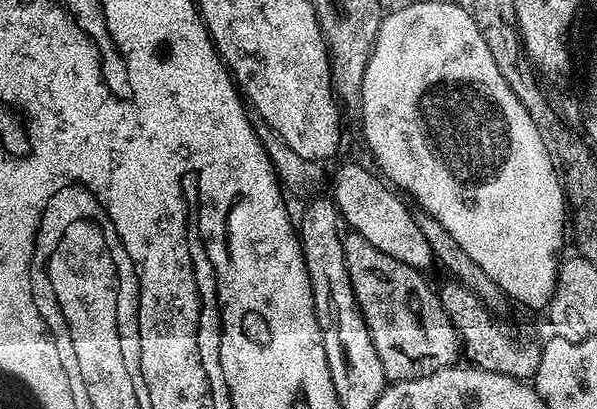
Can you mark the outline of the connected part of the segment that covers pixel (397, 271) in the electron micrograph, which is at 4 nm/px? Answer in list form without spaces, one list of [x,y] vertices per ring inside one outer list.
[[[355,232],[343,235],[342,252],[346,256],[346,272],[350,272],[350,284],[354,288],[356,303],[366,320],[368,331],[374,340],[374,348],[378,348],[378,358],[382,360],[384,377],[389,383],[421,378],[444,370],[447,366],[457,365],[462,354],[460,337],[456,335],[452,321],[442,308],[439,293],[428,287],[421,271],[402,264],[402,260],[394,260],[394,256],[386,252],[378,252],[378,248],[371,246],[364,237]]]

